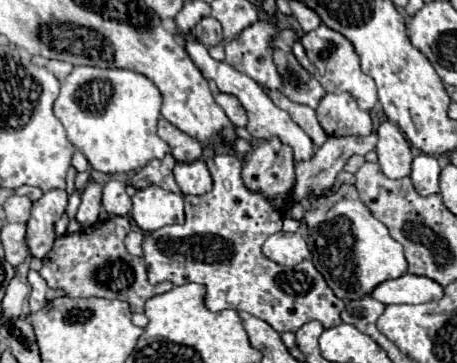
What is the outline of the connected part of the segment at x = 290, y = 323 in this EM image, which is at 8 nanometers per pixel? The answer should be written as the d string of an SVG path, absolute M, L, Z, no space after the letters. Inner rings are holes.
M215 156L207 160L207 168L213 176L213 190L203 196L185 196L185 224L163 226L155 232L149 232L143 240L143 258L151 284L159 284L171 280L175 286L197 282L207 286L205 304L209 310L219 312L225 308L235 308L239 312L249 312L271 324L277 332L297 332L305 322L319 320L325 328L333 328L341 322L341 312L345 304L331 292L323 276L311 264L311 260L303 260L293 268L285 268L269 260L261 252L261 244L273 234L281 230L283 216L271 208L267 198L261 192L251 192L241 178L241 160L237 156Z

